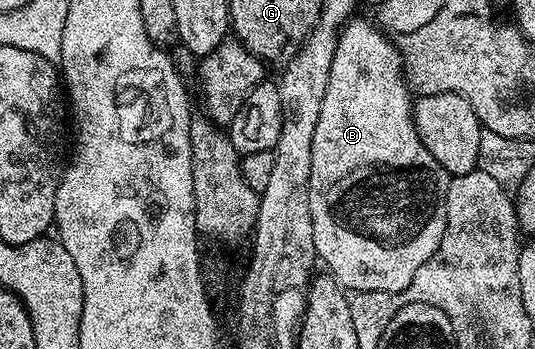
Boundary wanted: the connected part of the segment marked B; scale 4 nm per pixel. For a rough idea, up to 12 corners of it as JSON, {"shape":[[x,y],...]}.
{"shape":[[383,29],[339,32],[309,212],[344,289],[433,258],[451,176]]}

